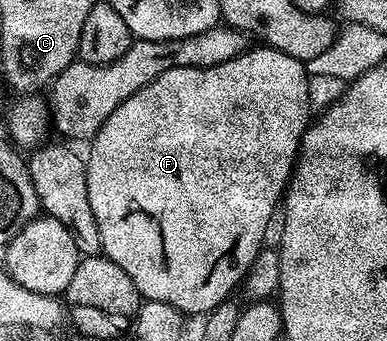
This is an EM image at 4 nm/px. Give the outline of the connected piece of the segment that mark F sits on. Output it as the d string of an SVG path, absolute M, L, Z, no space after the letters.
M257 46L244 50L228 62L211 68L177 68L160 74L148 86L136 90L132 98L124 98L108 118L104 126L89 141L90 156L85 157L86 177L88 178L88 202L92 202L92 214L96 214L96 226L100 226L101 255L107 256L136 286L143 301L155 300L172 306L177 312L202 312L209 314L218 304L227 303L230 291L245 281L246 274L254 265L256 254L264 247L262 239L266 236L266 227L270 219L275 219L276 209L284 199L286 185L290 183L290 174L298 157L298 148L302 144L302 135L312 123L310 116L311 77L301 60L292 58L280 50L269 46Z

